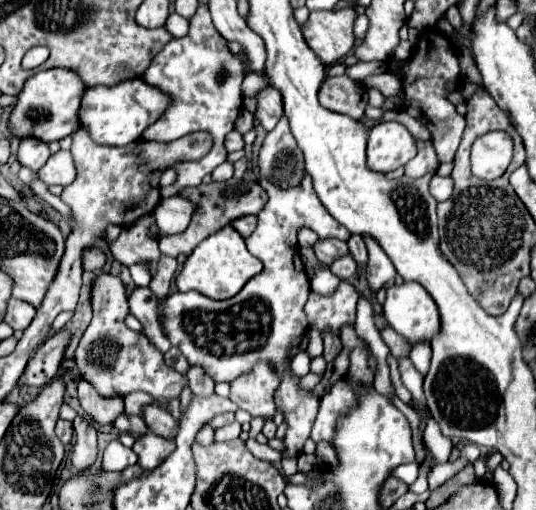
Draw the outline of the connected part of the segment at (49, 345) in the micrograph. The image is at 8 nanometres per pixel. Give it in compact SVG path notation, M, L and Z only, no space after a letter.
M67 328L59 330L55 336L47 338L43 346L35 352L35 356L29 360L19 384L27 386L47 386L57 376L57 370L63 362L65 348L69 346L71 332Z

